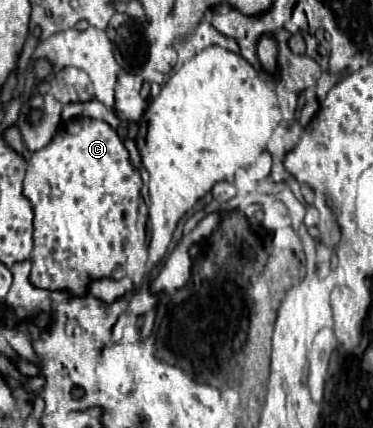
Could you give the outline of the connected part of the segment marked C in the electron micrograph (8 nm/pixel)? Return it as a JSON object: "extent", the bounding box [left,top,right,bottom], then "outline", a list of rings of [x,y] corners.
{"extent":[24,118,142,294],"outline":[[[72,118],[60,124],[56,138],[28,160],[24,194],[34,206],[34,250],[32,284],[48,290],[66,288],[74,294],[86,294],[84,286],[92,278],[124,276],[126,254],[138,238],[136,218],[142,178],[130,162],[120,136],[104,120]]]}

